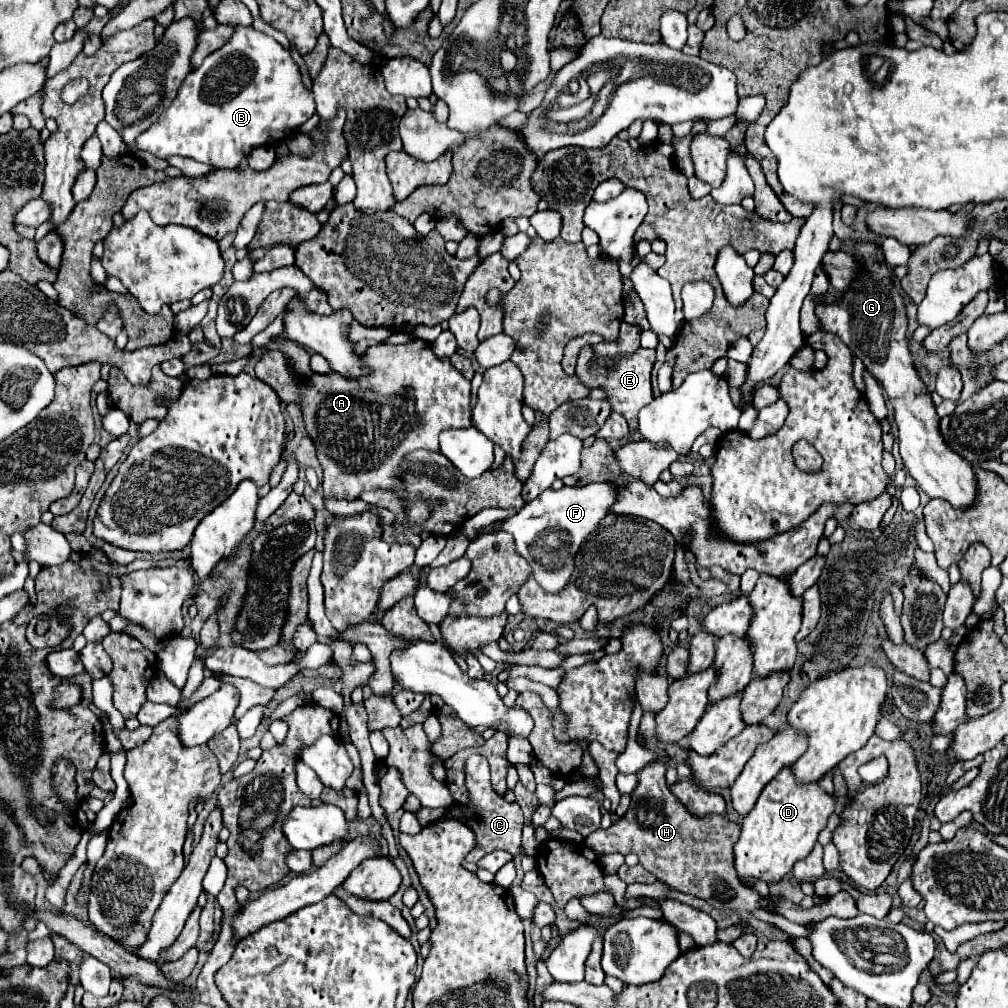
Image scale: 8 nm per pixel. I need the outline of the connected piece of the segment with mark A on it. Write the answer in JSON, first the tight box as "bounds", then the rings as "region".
{"bounds":[256,340,470,500],"region":[[[412,340],[404,346],[380,344],[362,356],[362,362],[372,370],[370,376],[346,380],[338,374],[314,374],[310,380],[300,380],[290,374],[284,354],[268,348],[256,364],[256,376],[270,384],[282,402],[296,402],[302,408],[304,424],[316,444],[318,460],[324,468],[324,498],[356,500],[364,490],[376,488],[402,488],[400,462],[408,452],[418,448],[436,450],[438,434],[446,428],[470,426],[470,382],[450,364],[448,358],[434,356],[424,340]]]}

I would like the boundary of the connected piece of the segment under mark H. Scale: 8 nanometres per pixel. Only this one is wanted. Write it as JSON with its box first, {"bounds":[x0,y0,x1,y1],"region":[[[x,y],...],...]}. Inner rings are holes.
{"bounds":[586,712,762,910],"region":[[[644,712],[640,732],[646,738],[646,746],[654,752],[660,752],[664,760],[648,764],[644,770],[638,772],[638,786],[632,792],[630,810],[608,830],[596,830],[594,834],[590,834],[586,838],[586,846],[590,846],[596,854],[634,852],[640,858],[640,864],[660,882],[678,892],[698,896],[716,910],[760,910],[762,896],[756,890],[742,886],[734,872],[732,848],[740,836],[740,826],[720,814],[694,818],[694,814],[690,814],[666,786],[664,762],[668,760],[668,756],[658,748],[660,744],[654,738],[654,712]]]}

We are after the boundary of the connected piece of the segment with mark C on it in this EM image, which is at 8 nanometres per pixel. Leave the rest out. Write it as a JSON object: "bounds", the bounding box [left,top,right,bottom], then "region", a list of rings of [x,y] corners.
{"bounds":[464,754,524,862],"region":[[[472,754],[470,758],[466,758],[464,762],[464,772],[466,772],[466,790],[468,790],[468,802],[464,804],[466,808],[476,808],[476,816],[478,822],[476,826],[472,826],[474,834],[476,834],[476,846],[474,850],[466,856],[468,862],[478,862],[484,854],[492,852],[492,850],[506,850],[510,852],[514,858],[520,854],[520,836],[522,836],[522,826],[524,826],[524,816],[522,810],[516,802],[508,804],[504,798],[500,798],[492,786],[490,786],[490,768],[484,756]]]}

